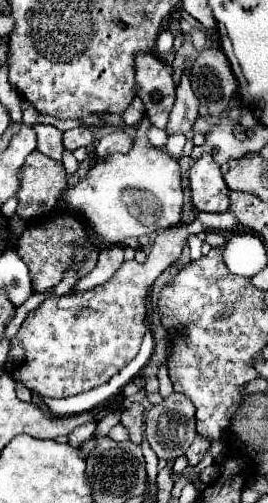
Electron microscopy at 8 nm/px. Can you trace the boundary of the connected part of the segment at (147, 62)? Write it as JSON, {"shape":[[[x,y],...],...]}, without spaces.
{"shape":[[[152,53],[136,55],[136,83],[140,85],[138,97],[142,99],[152,125],[166,131],[176,89],[172,67],[158,61]]]}

